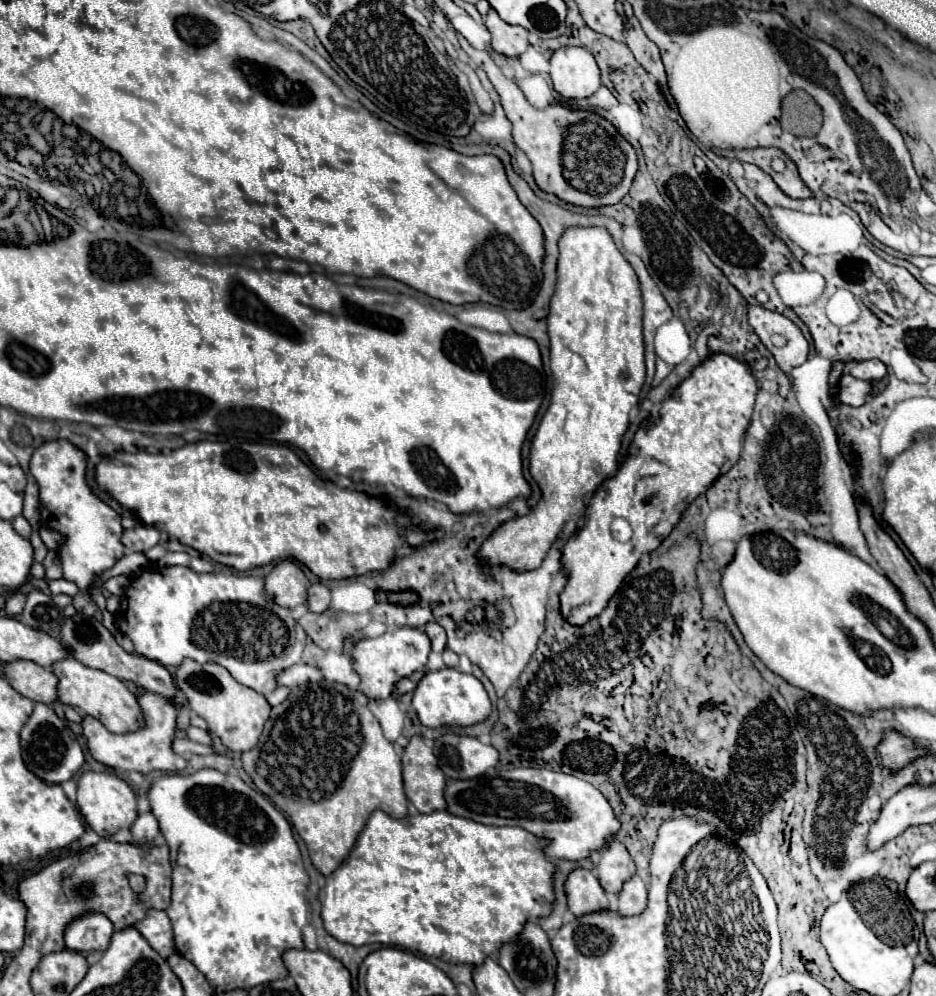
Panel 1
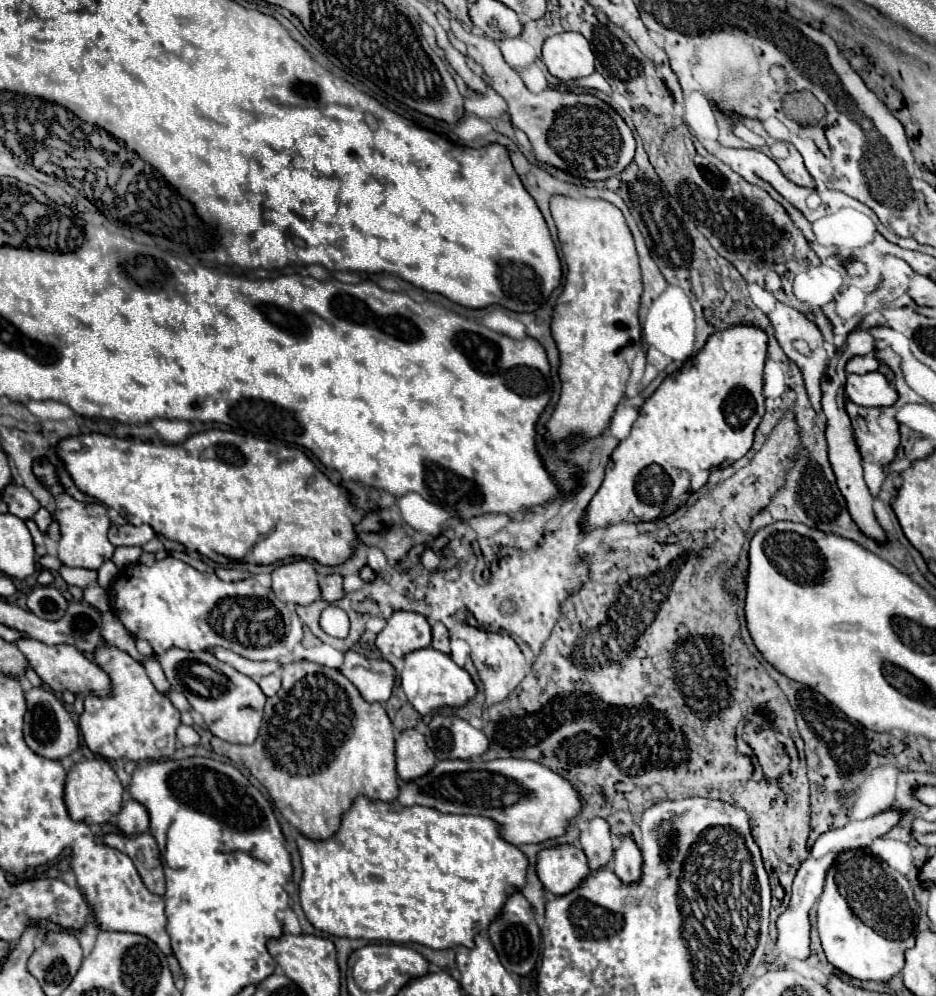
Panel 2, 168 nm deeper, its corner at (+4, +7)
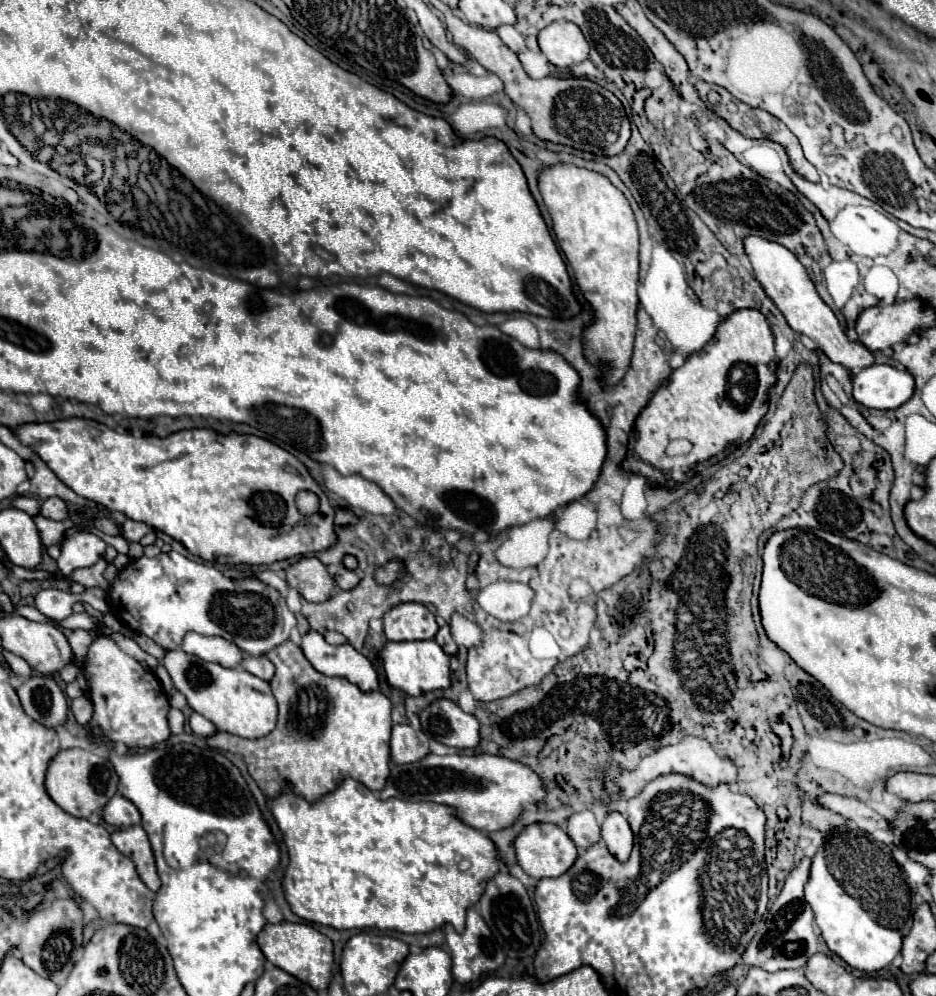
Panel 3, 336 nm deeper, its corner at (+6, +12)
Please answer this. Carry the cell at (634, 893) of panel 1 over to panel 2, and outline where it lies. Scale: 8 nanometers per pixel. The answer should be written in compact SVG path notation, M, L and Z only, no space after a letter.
M623 837L619 841L619 847L615 849L615 859L611 861L611 867L613 867L613 873L623 883L637 883L641 879L643 857L633 839Z

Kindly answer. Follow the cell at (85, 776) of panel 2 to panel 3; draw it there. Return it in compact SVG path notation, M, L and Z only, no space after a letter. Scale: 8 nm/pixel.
M71 748L71 750L59 750L47 768L45 774L45 790L51 796L55 804L59 804L65 812L87 818L93 812L101 812L105 802L115 796L117 792L117 774L113 770L113 764L107 758L101 758L89 750L83 748Z

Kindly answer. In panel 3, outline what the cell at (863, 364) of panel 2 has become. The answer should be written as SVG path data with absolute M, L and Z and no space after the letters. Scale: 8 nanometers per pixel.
M745 236L743 238L743 248L745 248L745 256L749 258L755 278L757 282L763 286L765 294L773 300L773 304L781 310L781 314L785 316L785 320L789 322L789 326L803 334L809 336L833 362L839 362L851 370L861 370L871 366L873 354L859 342L849 342L849 338L845 336L841 324L833 318L837 318L833 314L833 310L821 300L821 296L815 290L813 280L809 278L805 266L797 260L797 256L787 250L785 246L761 238L761 236Z

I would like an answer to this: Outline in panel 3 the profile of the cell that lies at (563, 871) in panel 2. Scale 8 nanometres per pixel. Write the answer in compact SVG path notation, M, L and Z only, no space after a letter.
M537 822L537 824L525 826L513 838L513 848L515 848L519 866L535 880L557 878L565 874L565 870L569 870L569 866L573 866L573 862L577 860L577 848L573 846L573 840L559 826L549 822Z

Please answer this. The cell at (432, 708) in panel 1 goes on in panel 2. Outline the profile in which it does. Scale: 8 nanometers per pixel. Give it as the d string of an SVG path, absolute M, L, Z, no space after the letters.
M433 647L413 651L405 657L405 667L399 675L399 683L407 695L407 701L419 711L419 715L427 715L439 707L463 707L477 693L471 675L455 665L449 655L435 651Z

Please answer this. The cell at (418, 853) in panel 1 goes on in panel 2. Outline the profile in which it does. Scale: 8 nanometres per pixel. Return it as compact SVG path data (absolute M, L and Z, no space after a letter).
M367 797L355 799L347 815L343 815L343 825L341 829L329 839L329 841L311 841L303 835L297 837L299 853L301 853L301 863L303 863L303 881L299 885L299 897L301 897L301 907L311 921L313 927L319 931L325 931L335 937L349 937L349 939L369 939L369 941L389 941L389 943L421 943L431 949L451 949L451 947L473 947L475 945L475 935L485 931L501 913L507 903L507 899L521 891L527 883L527 857L525 853L507 843L501 837L501 825L495 823L493 819L483 819L481 815L447 815L441 811L435 811L431 807L403 807L399 803L383 803L383 801L371 801Z

